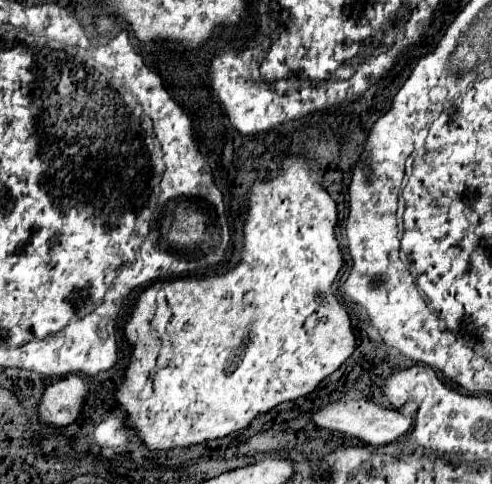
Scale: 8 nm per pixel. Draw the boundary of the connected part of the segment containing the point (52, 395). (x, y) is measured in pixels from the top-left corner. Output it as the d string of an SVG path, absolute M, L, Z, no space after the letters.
M76 374L46 388L40 402L40 418L52 426L68 426L80 418L82 406L90 394L86 380Z

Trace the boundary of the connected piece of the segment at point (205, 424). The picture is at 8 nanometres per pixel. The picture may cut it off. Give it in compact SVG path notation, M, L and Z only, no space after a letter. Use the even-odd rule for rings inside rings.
M302 158L284 160L280 178L270 182L256 182L252 186L250 208L244 226L242 262L232 272L214 278L191 276L156 282L138 298L132 318L124 328L126 338L134 344L136 362L134 366L130 364L126 380L116 392L116 400L128 414L126 424L140 434L142 442L150 450L190 446L214 438L224 438L226 434L248 426L256 414L268 412L282 402L310 394L356 350L350 316L330 290L344 260L334 238L336 204L320 186L320 182L322 172L318 164L306 162ZM162 288L174 312L168 324L168 334L176 352L182 356L182 364L162 368L152 376L146 368L150 322L140 322L140 316L150 316L148 320L154 318L156 292ZM314 312L320 316L320 322L312 332L308 332L304 322Z

